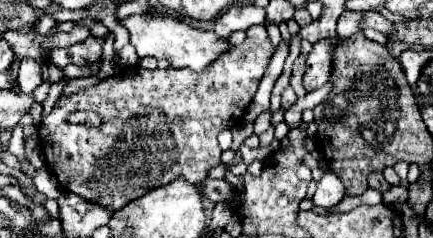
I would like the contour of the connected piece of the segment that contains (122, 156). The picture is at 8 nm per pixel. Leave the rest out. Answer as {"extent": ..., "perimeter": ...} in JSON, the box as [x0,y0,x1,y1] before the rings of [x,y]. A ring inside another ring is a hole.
{"extent":[39,25,273,209],"perimeter":[[[255,25],[247,29],[243,45],[233,47],[203,73],[191,73],[189,69],[175,67],[149,71],[135,65],[121,69],[117,75],[107,77],[93,87],[81,89],[79,93],[61,95],[53,111],[43,117],[39,127],[45,165],[55,171],[55,177],[63,187],[85,197],[87,201],[101,203],[111,209],[121,209],[129,201],[177,179],[179,175],[183,175],[189,183],[199,185],[213,167],[221,165],[221,147],[217,143],[217,135],[223,129],[235,127],[237,117],[243,117],[269,65],[271,55],[273,45],[267,35],[267,27]],[[75,111],[95,111],[103,117],[103,123],[99,127],[69,123],[67,115]]]}

